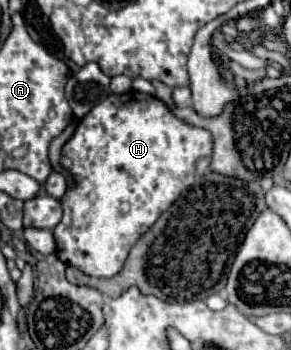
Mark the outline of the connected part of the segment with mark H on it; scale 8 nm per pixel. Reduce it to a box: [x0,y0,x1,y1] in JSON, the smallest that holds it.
[53,91,213,275]

